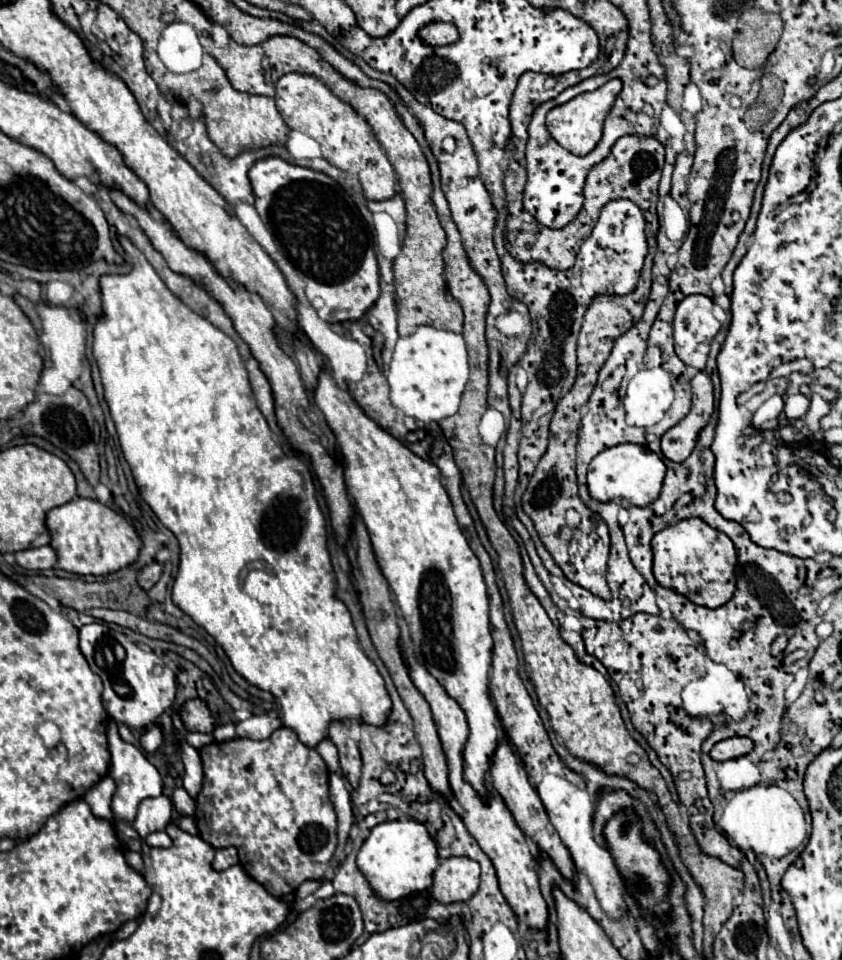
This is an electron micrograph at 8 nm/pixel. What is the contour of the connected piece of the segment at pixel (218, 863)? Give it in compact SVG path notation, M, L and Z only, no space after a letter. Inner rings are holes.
M221 848L217 850L215 854L215 860L213 860L213 868L215 870L227 870L229 866L237 864L239 858L237 858L237 850L235 848Z

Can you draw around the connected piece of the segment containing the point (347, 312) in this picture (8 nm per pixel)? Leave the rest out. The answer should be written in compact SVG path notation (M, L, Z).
M267 156L257 160L249 168L249 180L255 196L255 210L273 234L281 254L289 260L297 276L305 282L305 296L309 304L315 306L317 316L329 324L361 320L363 314L375 306L381 288L379 266L373 250L373 236L369 226L361 218L353 198L349 200L349 194L343 190L343 186L327 174L297 164L289 164L279 156Z

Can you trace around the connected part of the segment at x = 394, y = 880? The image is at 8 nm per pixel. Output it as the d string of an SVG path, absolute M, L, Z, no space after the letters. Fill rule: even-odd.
M407 816L377 824L357 854L359 870L369 880L375 894L379 894L385 900L397 900L411 892L429 888L437 864L437 842L431 838L425 824Z

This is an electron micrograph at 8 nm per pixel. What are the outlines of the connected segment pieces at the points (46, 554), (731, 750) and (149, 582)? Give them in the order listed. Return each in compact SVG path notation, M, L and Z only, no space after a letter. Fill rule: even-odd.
M41 546L41 548L31 548L31 550L21 550L15 552L15 560L21 568L25 570L49 570L57 564L55 550L51 546Z
M737 736L737 738L727 738L727 740L721 740L719 744L715 744L711 750L711 758L725 762L725 760L741 758L741 756L749 754L751 750L753 750L753 740Z
M151 562L149 566L145 566L141 570L141 574L139 574L139 586L143 590L149 590L151 586L155 586L159 582L161 574L163 574L163 566L159 562Z

